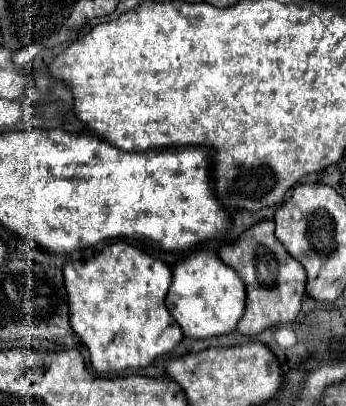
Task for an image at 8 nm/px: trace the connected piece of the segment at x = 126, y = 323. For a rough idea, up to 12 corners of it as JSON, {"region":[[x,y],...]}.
{"region":[[124,241],[64,263],[70,325],[98,373],[182,341],[172,271]]}

